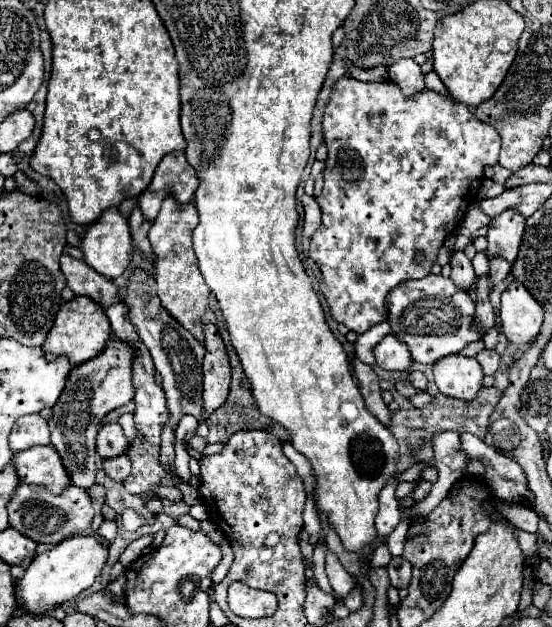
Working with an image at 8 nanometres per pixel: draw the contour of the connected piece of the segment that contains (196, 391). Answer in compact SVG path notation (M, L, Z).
M134 270L130 276L128 288L126 288L126 306L130 308L128 318L138 328L138 334L142 336L142 342L148 346L150 356L154 360L156 372L162 376L162 390L166 394L166 406L170 412L168 426L162 430L162 444L160 444L160 464L168 466L172 474L176 474L174 466L174 430L184 414L192 414L196 418L202 416L202 358L204 348L200 342L184 330L174 318L170 318L162 306L156 292L156 280L146 274L144 270Z

